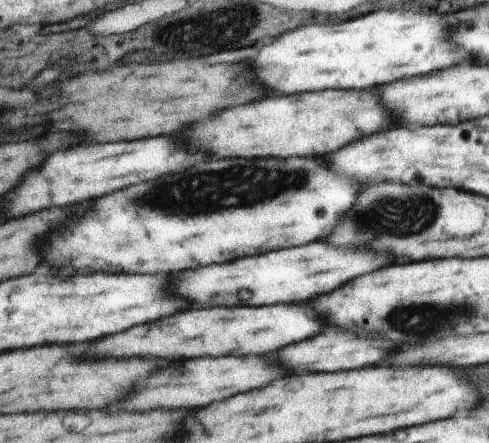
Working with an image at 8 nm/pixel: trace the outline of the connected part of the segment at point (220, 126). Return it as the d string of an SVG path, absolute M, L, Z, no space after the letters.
M320 91L320 93L308 93L308 95L284 95L284 97L262 97L246 105L234 105L218 111L212 117L200 119L192 125L188 125L184 131L178 133L180 143L186 143L190 151L200 151L204 155L218 155L218 157L242 157L242 159L262 159L262 157L274 157L274 159L286 159L291 157L306 157L308 155L320 155L330 153L334 149L340 149L352 140L357 140L360 135L378 133L388 123L388 115L384 115L384 109L376 101L376 97L368 91Z

